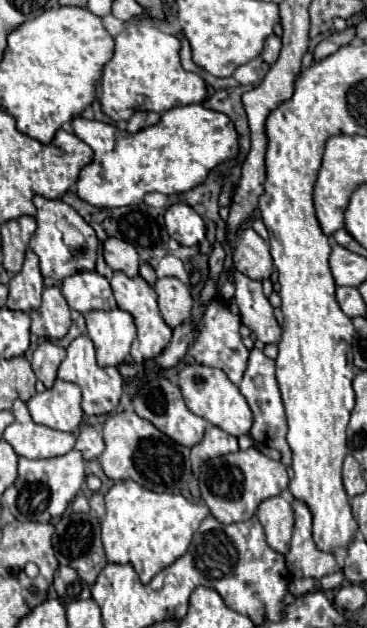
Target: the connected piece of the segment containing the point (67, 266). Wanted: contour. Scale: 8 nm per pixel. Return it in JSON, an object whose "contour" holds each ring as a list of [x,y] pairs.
{"contour":[[[33,197],[33,203],[37,207],[37,231],[31,237],[29,247],[33,249],[33,253],[39,257],[41,263],[41,273],[43,277],[51,277],[57,281],[63,281],[65,277],[69,277],[71,273],[79,273],[79,271],[93,271],[95,269],[95,257],[97,257],[97,235],[95,231],[81,219],[81,233],[85,235],[85,243],[87,243],[87,253],[71,253],[69,247],[63,243],[61,239],[61,231],[57,229],[57,219],[63,217],[65,213],[75,213],[67,203],[63,203],[61,199],[45,199],[45,197]]]}

